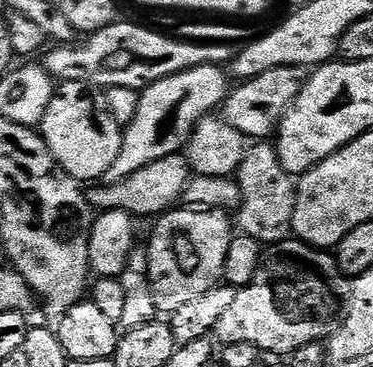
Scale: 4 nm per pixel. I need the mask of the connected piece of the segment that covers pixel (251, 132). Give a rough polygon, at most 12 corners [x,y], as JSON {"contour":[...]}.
{"contour":[[276,67],[234,86],[223,117],[249,141],[276,136],[307,75]]}

